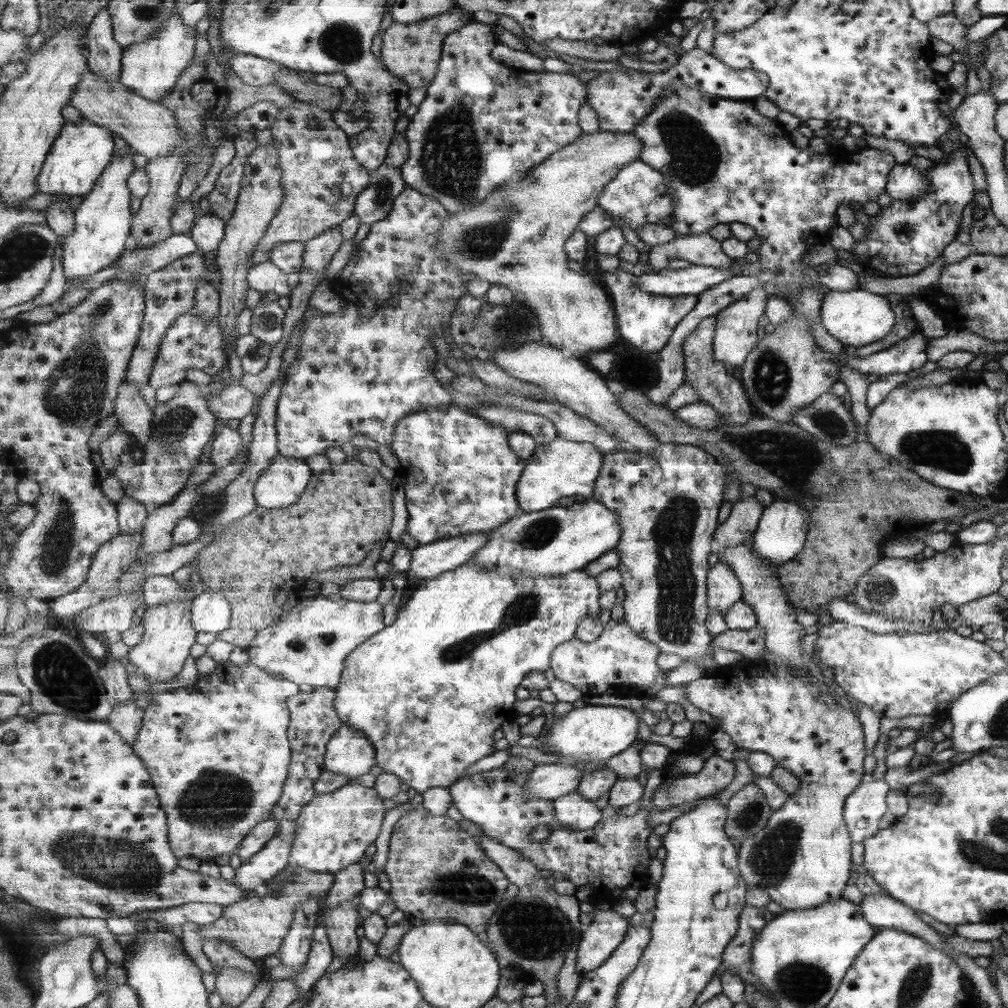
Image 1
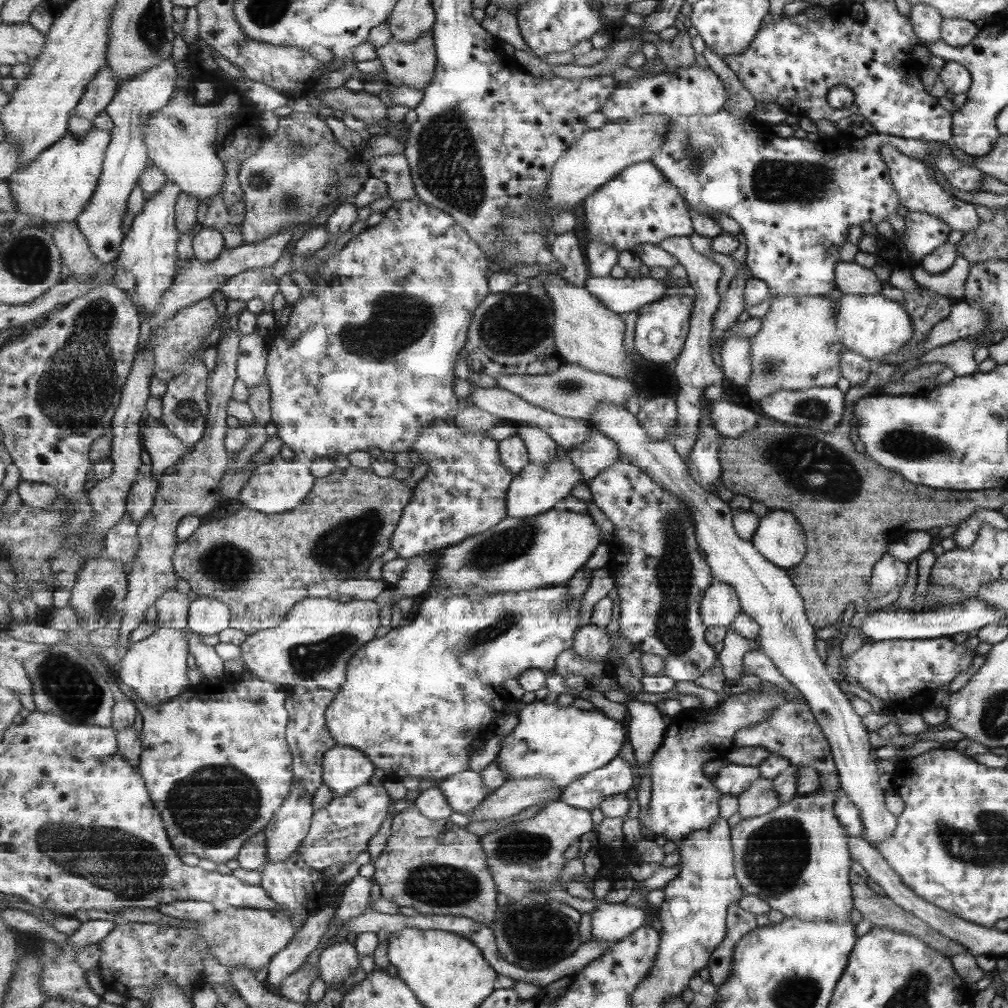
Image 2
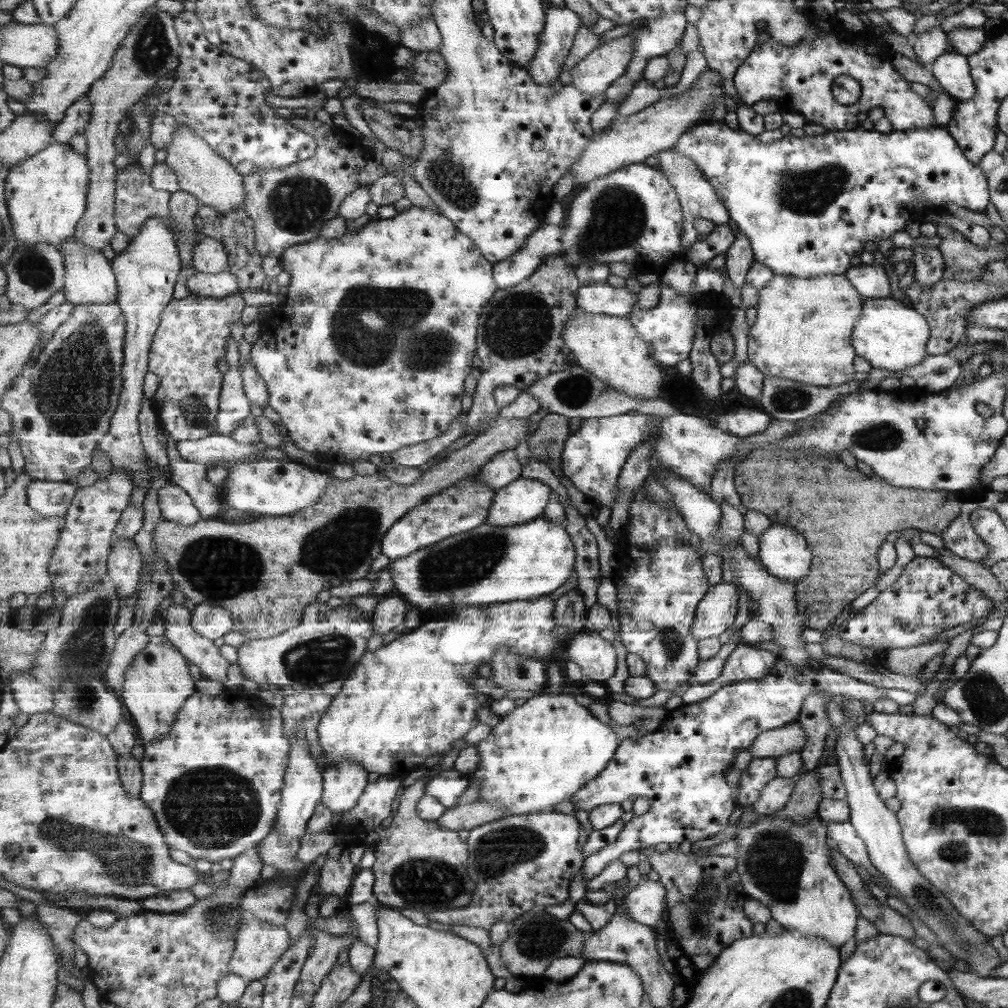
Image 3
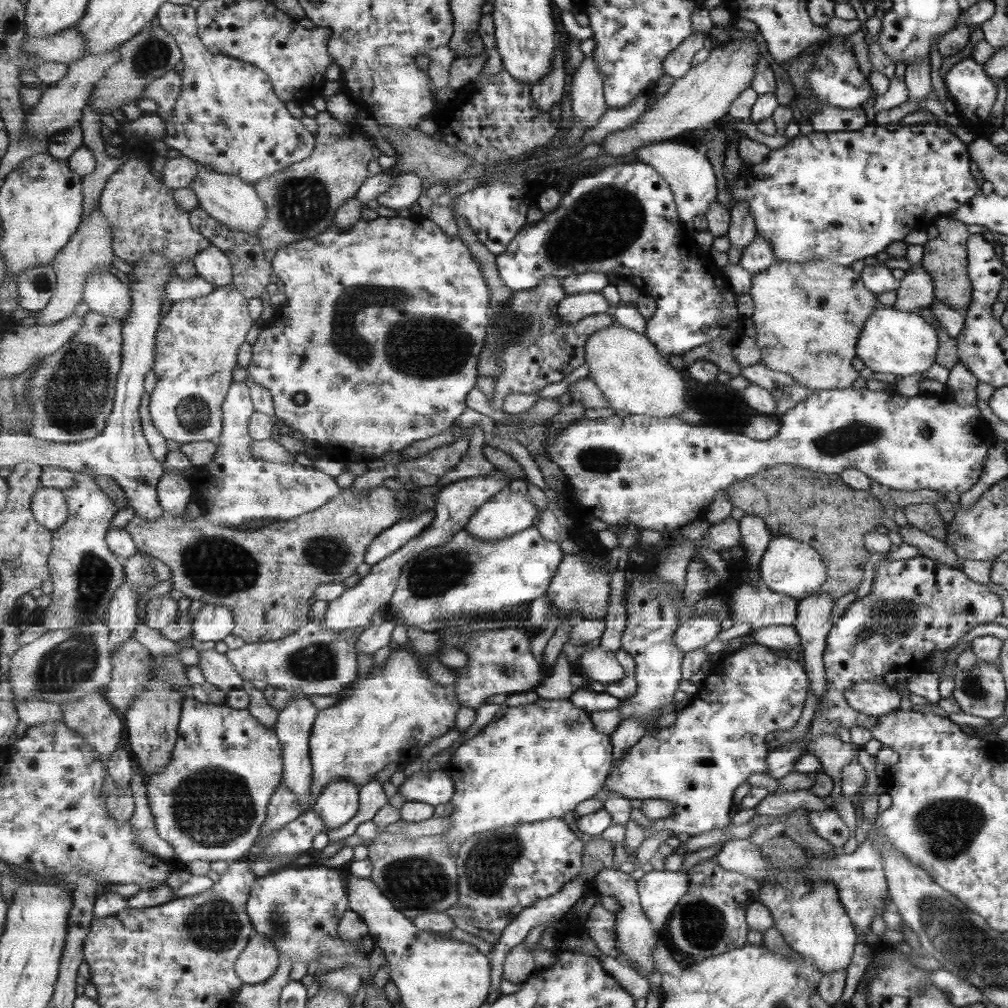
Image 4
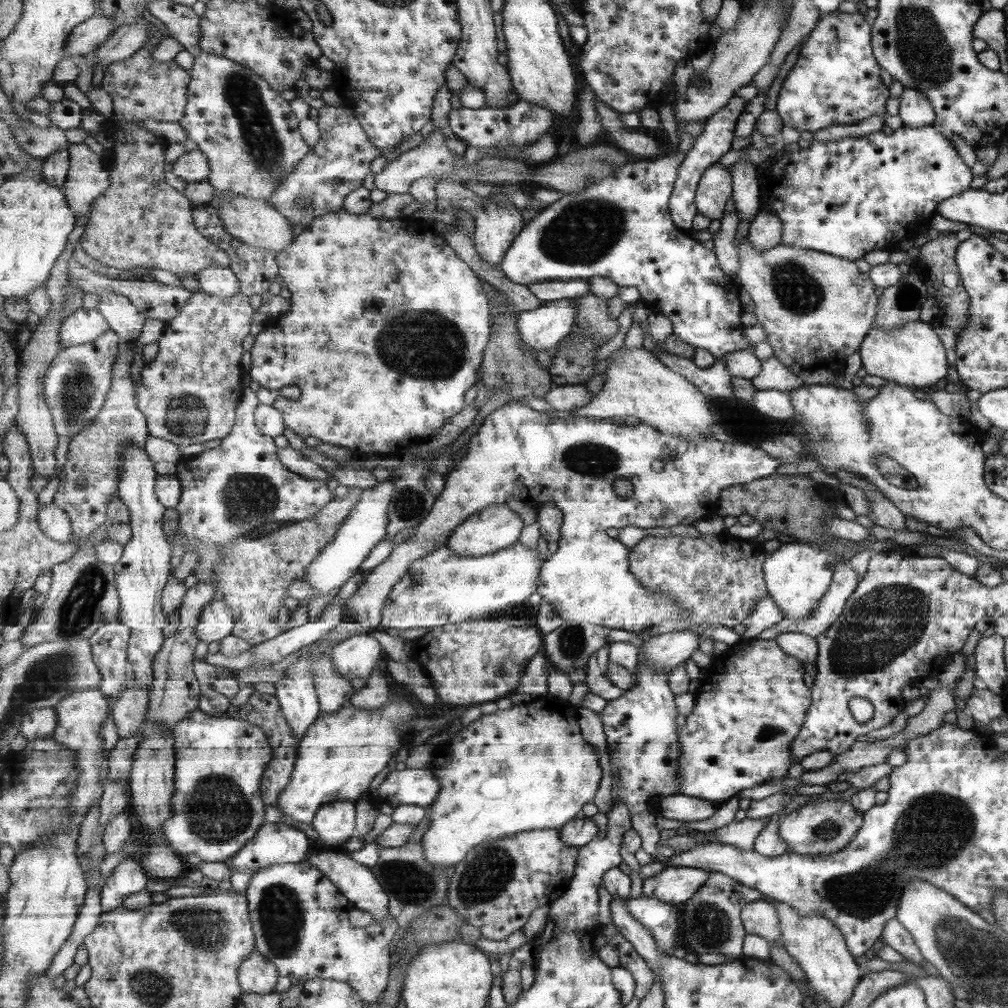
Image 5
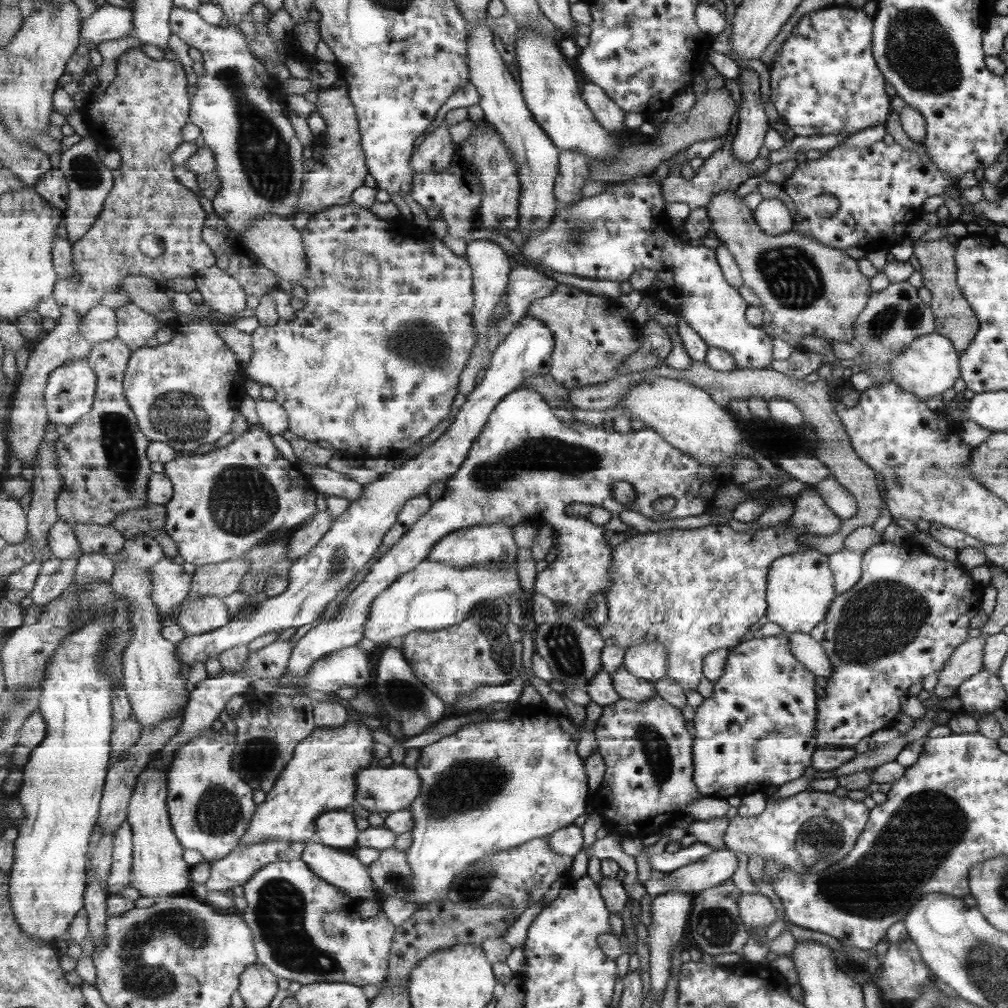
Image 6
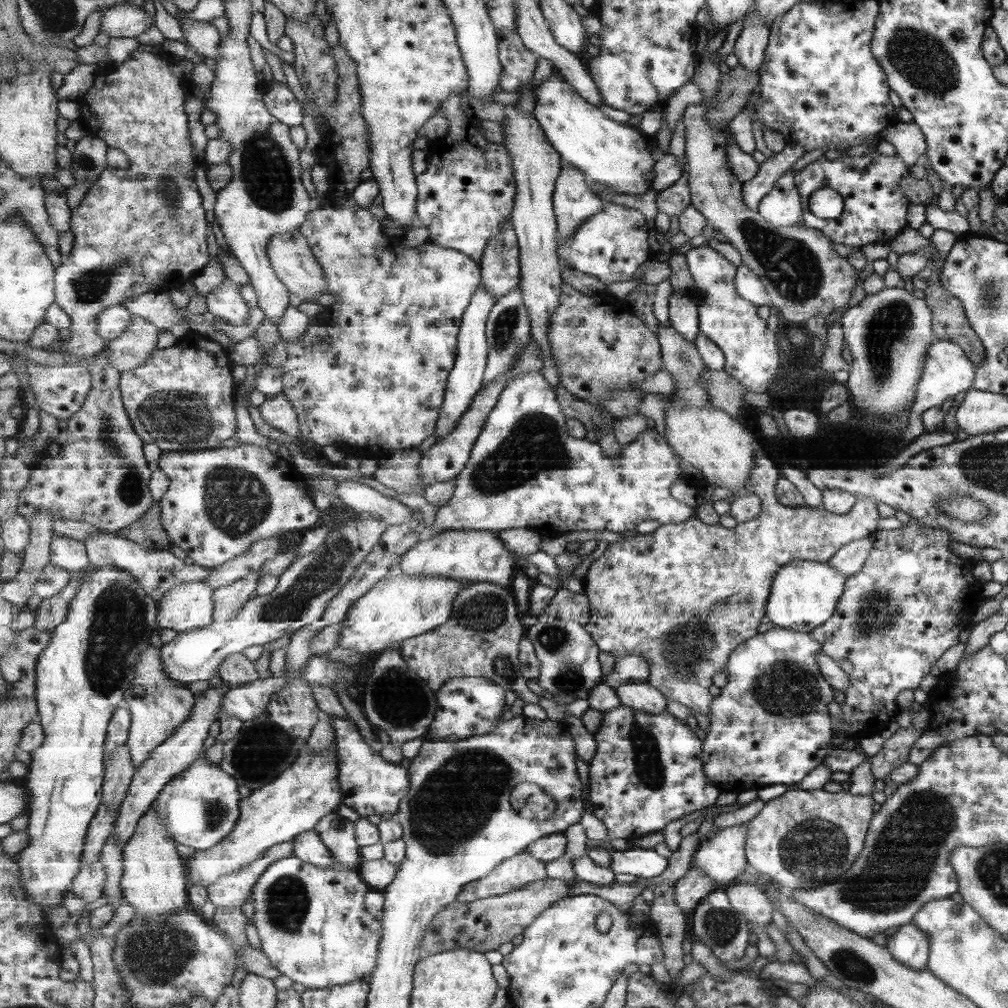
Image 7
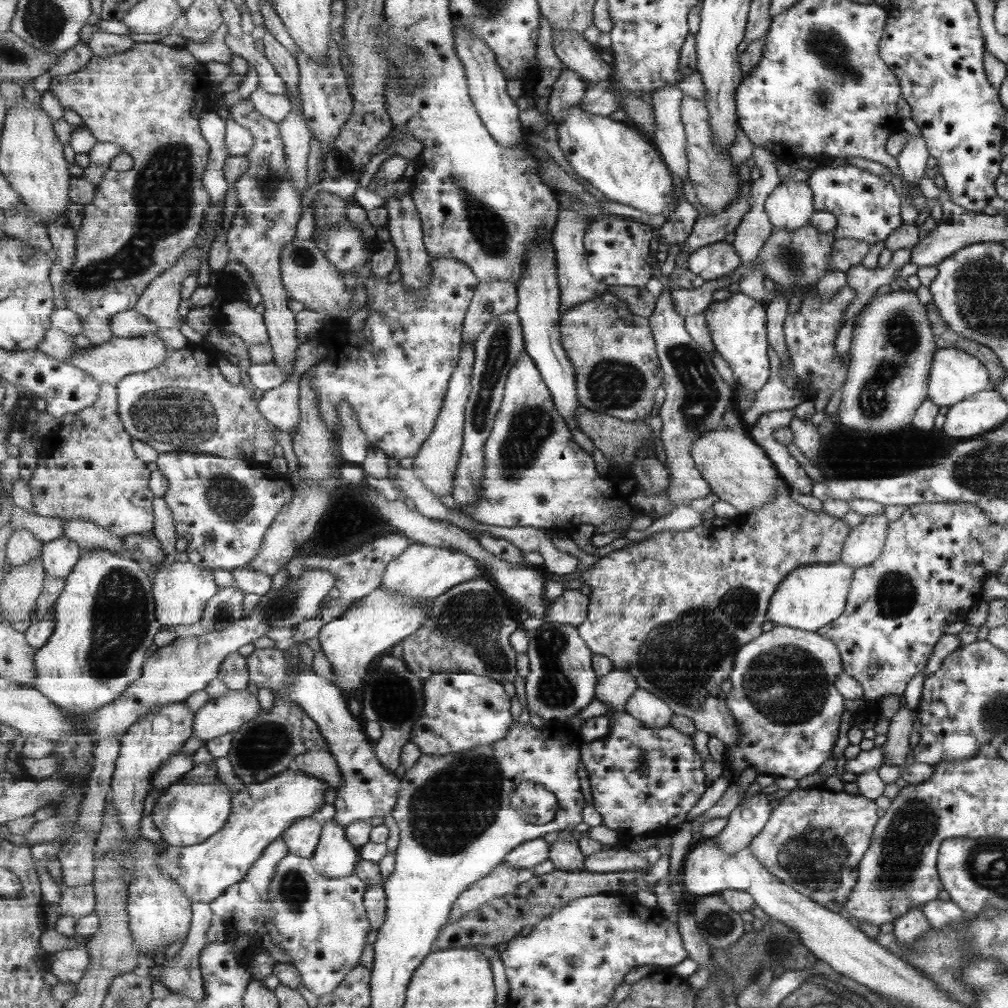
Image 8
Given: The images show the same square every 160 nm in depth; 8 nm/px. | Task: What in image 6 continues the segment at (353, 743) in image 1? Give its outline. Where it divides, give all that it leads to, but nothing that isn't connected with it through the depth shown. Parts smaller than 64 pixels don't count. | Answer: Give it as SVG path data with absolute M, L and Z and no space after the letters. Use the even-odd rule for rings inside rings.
M333 810L322 815L315 825L317 839L336 849L354 850L358 844L359 828L350 810Z

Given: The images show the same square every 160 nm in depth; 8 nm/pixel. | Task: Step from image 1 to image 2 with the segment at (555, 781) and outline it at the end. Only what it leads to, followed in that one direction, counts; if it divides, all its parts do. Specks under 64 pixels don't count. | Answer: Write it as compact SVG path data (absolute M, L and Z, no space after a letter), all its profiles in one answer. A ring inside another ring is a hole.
M547 777L507 781L485 798L470 821L503 820L541 802L559 801L563 791Z

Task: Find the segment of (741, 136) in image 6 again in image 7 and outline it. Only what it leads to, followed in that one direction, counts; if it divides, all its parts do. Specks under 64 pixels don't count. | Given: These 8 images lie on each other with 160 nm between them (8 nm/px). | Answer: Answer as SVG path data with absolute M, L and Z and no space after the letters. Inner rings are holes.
M757 13L745 16L743 28L736 40L733 53L737 56L739 64L745 66L749 72L759 74L761 59L768 43L769 27Z

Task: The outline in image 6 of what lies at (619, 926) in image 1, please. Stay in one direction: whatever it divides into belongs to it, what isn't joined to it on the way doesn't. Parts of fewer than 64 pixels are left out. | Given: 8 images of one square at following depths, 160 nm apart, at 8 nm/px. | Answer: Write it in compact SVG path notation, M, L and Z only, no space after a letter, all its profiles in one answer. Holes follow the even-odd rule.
M726 846L724 849L713 851L711 855L699 859L696 863L671 872L668 878L648 879L643 884L651 898L657 898L673 890L695 895L723 885L735 876L737 868L739 858L733 849Z

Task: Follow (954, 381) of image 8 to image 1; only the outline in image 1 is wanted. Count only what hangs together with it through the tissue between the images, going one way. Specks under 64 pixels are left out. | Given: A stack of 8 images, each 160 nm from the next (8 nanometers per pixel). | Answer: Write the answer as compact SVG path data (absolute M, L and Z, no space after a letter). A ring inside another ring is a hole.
M862 289L847 292L827 290L821 300L820 325L843 346L857 348L877 343L894 328L895 312L885 296L870 294Z

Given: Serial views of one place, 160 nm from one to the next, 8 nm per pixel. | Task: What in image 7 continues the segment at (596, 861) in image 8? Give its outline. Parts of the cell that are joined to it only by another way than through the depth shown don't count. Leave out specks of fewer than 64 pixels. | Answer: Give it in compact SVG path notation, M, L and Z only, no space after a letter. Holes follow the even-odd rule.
M632 847L624 851L614 851L610 867L615 874L632 874L642 879L655 878L665 872L668 858L657 854L655 849Z

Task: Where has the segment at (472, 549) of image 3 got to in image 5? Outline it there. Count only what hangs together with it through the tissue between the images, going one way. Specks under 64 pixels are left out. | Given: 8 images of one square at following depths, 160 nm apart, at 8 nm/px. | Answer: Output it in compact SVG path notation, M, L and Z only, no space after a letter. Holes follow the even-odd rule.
M521 543L495 554L479 557L459 557L449 549L449 546L443 545L439 551L411 564L408 573L393 588L387 599L379 629L397 628L399 631L413 628L434 629L451 623L465 623L469 618L471 620L485 618L485 612L497 614L497 610L503 610L507 606L527 603L527 598L538 590L543 564L544 561L539 559L537 548L529 550Z

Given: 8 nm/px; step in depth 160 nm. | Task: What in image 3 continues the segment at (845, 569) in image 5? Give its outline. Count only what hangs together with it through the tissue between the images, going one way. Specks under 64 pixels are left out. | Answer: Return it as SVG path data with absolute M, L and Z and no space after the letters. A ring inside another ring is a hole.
M821 693L807 695L802 704L802 714L796 721L804 728L808 739L805 747L801 749L801 771L792 778L794 781L807 774L807 771L813 770L822 756L826 734L830 731L826 698Z

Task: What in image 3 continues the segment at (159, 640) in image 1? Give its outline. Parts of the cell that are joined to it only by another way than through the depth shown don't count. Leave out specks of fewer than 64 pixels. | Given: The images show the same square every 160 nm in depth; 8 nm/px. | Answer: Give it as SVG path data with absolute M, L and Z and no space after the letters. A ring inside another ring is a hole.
M150 641L147 648L134 660L126 674L127 682L121 696L128 716L133 719L141 742L159 742L174 730L178 714L186 700L193 696L195 680L189 672L189 662L183 653L170 641L157 644Z

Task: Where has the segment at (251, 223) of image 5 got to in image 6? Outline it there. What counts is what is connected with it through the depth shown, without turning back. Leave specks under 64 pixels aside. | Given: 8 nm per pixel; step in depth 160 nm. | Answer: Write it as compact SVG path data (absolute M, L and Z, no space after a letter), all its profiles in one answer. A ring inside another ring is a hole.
M266 214L252 222L250 230L243 234L243 242L263 261L263 264L277 275L279 281L287 281L291 286L303 285L307 279L310 262L307 258L306 244L302 231L293 226L293 218L280 214Z

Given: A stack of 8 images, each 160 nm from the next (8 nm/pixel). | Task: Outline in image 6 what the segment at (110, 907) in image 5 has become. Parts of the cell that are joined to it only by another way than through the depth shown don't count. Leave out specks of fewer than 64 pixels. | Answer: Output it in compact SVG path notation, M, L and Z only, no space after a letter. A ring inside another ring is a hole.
M123 822L121 829L115 833L115 850L113 853L113 866L107 890L111 895L119 894L130 883L133 866L134 833L131 824Z

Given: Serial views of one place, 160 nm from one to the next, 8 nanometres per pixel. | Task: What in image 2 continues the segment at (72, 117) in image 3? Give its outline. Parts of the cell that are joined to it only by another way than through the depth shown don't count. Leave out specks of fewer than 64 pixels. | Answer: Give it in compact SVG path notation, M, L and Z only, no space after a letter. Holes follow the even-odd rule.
M108 64L88 86L86 94L83 95L75 110L76 113L81 118L95 120L112 103L118 88L117 79Z

